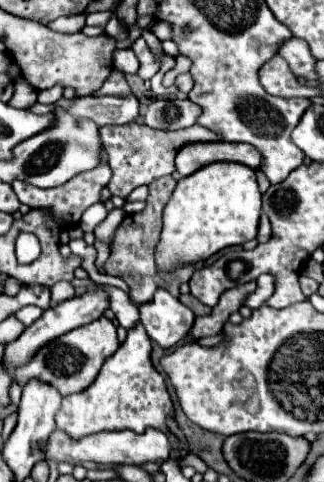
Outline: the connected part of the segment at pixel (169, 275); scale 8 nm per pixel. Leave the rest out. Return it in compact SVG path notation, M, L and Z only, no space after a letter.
M166 175L166 177L158 177L156 181L152 181L150 185L150 195L148 195L148 201L146 201L146 207L144 211L140 213L134 213L134 215L126 215L122 225L118 227L118 233L114 237L114 243L112 243L112 253L108 257L108 261L104 263L104 269L108 275L116 275L120 279L124 279L130 287L130 299L138 305L150 301L150 297L154 295L154 291L158 287L164 287L174 295L178 297L178 287L180 283L188 281L196 269L194 263L188 263L188 265L182 265L174 271L158 271L158 265L156 265L156 259L154 259L154 249L156 245L160 243L160 233L162 233L162 211L176 187L176 181Z

